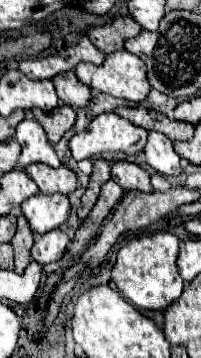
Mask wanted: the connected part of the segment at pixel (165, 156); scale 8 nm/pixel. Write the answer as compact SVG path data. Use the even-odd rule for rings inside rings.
M148 132L144 156L146 162L164 176L178 176L182 172L180 156L174 152L172 140L160 132Z

